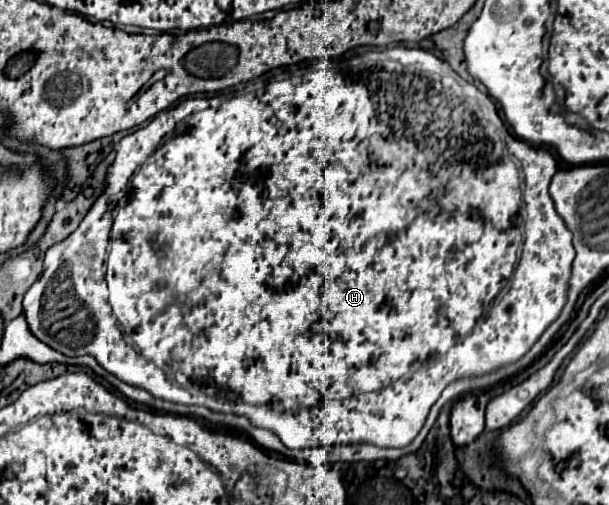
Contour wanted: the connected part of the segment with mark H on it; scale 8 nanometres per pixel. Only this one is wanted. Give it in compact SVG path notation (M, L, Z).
M389 47L389 49L383 49L383 51L367 51L367 53L357 55L353 59L315 61L315 67L307 67L303 71L297 71L295 75L287 75L283 81L269 79L261 89L251 91L251 93L243 93L243 95L235 95L235 97L213 97L210 99L188 97L181 104L177 105L175 109L161 111L145 127L139 127L137 131L125 135L119 141L117 157L115 157L113 165L109 167L105 193L89 209L89 213L81 221L81 225L75 229L75 233L71 233L65 241L53 245L47 251L45 261L43 261L41 277L25 293L23 315L27 317L27 325L29 325L31 333L39 341L49 345L51 349L55 349L55 351L59 351L63 355L69 355L69 357L91 355L109 373L117 375L125 383L131 383L131 385L137 385L137 387L143 387L147 391L151 391L153 397L175 401L175 403L183 403L183 405L205 405L211 411L219 411L219 413L247 415L253 425L263 427L263 429L271 429L275 435L279 435L283 445L287 445L289 449L333 447L333 445L349 445L349 443L373 443L377 447L405 447L405 445L409 445L415 439L415 435L419 433L419 429L423 427L423 423L427 419L427 413L429 413L431 405L439 399L441 391L451 381L467 377L467 375L491 373L491 371L495 371L495 369L499 369L503 365L515 363L519 357L523 357L531 349L531 345L541 337L541 333L547 329L547 325L551 325L551 321L555 321L559 317L559 313L561 313L561 309L563 309L563 305L567 301L571 263L575 259L575 249L573 249L573 243L571 243L573 235L567 229L567 225L563 223L563 219L557 217L553 201L551 201L549 191L547 191L549 183L551 183L551 179L553 179L553 175L557 171L557 161L551 157L549 151L545 151L541 147L533 147L529 143L517 139L517 137L511 137L508 130L504 128L507 127L499 117L492 99L487 94L481 92L475 85L467 83L465 79L461 79L449 67L449 63L441 61L433 53L423 51L423 49L407 49L407 47Z

